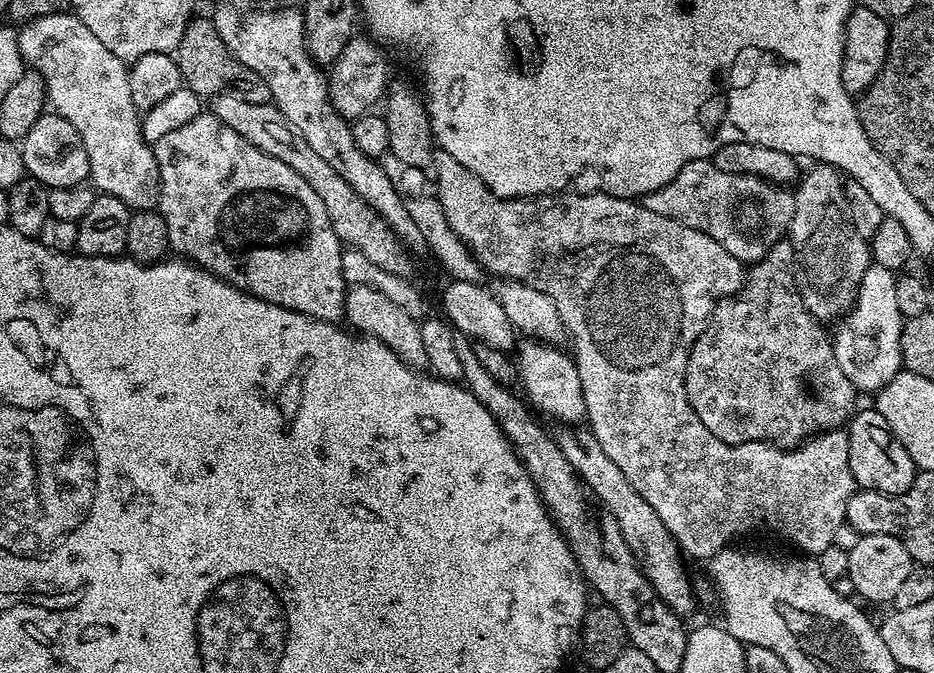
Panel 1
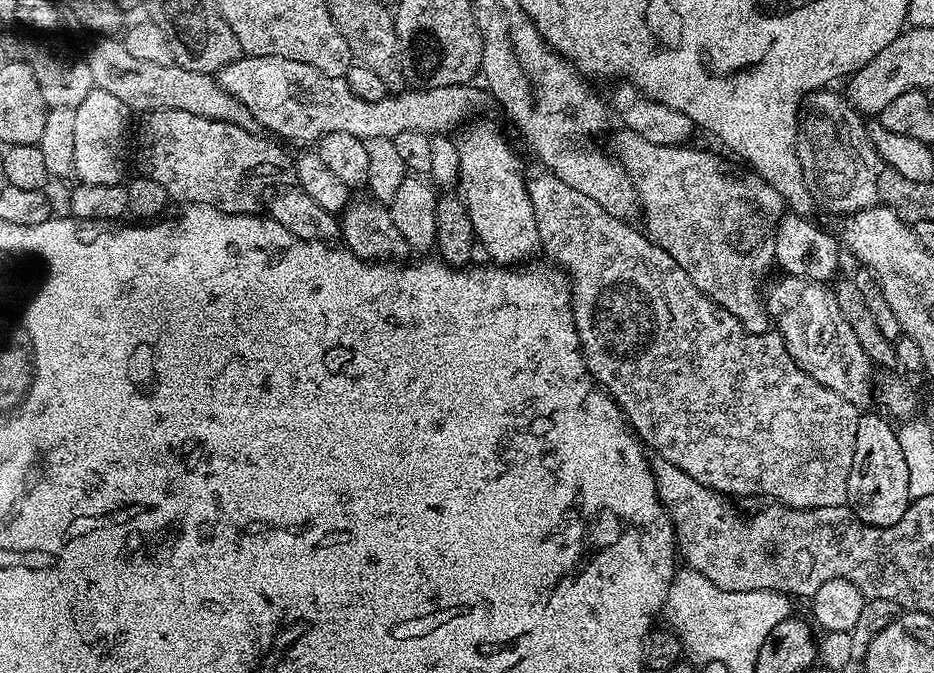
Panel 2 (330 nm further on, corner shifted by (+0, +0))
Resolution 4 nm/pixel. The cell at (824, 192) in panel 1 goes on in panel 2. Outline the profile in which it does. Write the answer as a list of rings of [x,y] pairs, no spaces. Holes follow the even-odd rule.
[[[817,90],[809,92],[802,104],[796,122],[796,153],[800,159],[800,169],[804,175],[804,187],[808,195],[815,199],[828,212],[844,212],[843,214],[859,214],[865,208],[877,203],[876,174],[878,157],[872,140],[868,137],[868,124],[843,95],[836,90]]]

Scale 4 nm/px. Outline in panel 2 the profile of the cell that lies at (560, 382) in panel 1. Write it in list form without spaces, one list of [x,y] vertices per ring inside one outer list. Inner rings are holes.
[[[484,122],[470,124],[459,133],[456,149],[460,170],[458,190],[473,223],[473,234],[481,245],[484,243],[493,265],[523,265],[523,260],[539,253],[541,247],[538,222],[520,156],[494,125]]]

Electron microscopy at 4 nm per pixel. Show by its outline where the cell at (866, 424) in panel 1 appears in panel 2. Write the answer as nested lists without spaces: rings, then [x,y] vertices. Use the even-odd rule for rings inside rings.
[[[861,415],[854,446],[854,462],[848,475],[847,507],[863,524],[875,528],[894,526],[894,522],[906,514],[912,500],[910,474],[906,471],[906,457],[896,437],[897,429],[891,428],[887,424],[889,421],[883,415],[880,416]]]

